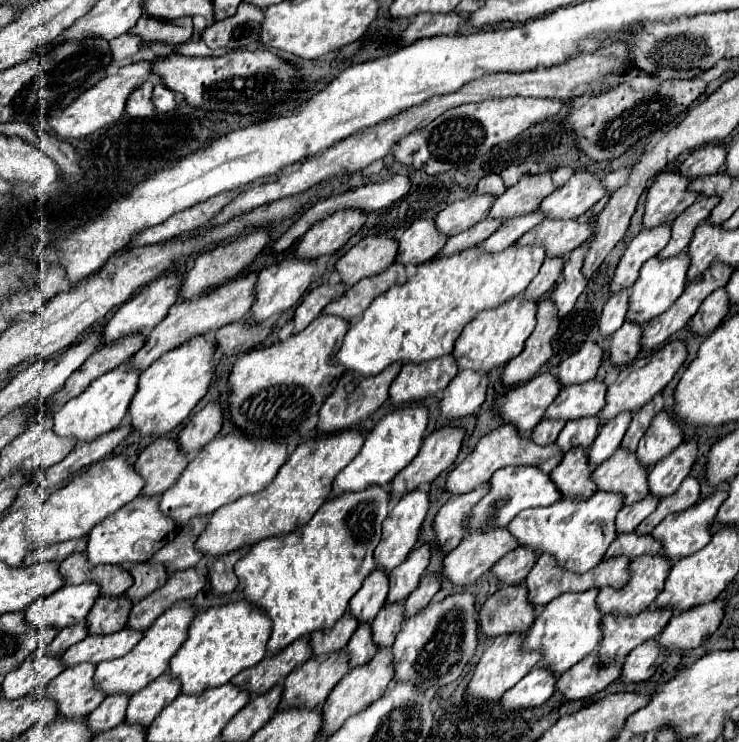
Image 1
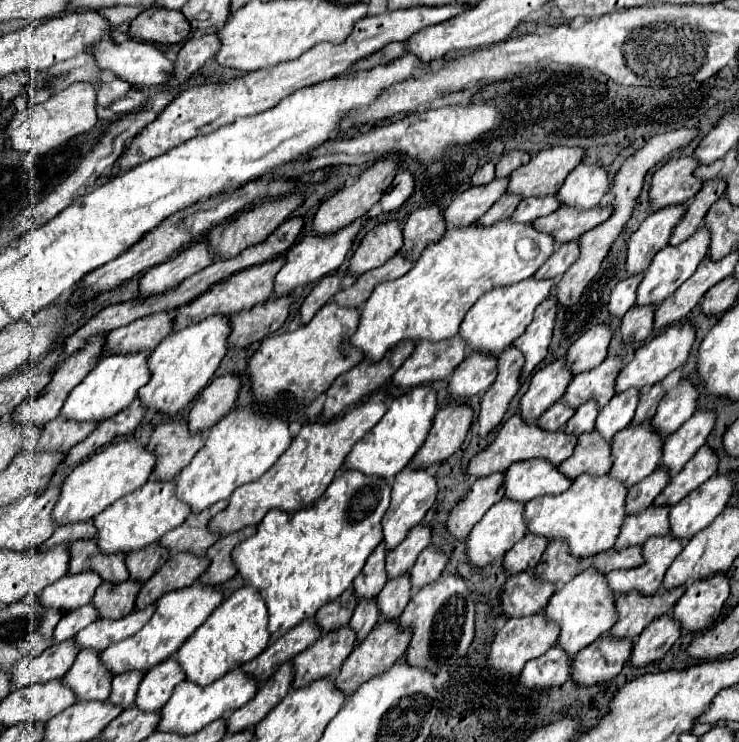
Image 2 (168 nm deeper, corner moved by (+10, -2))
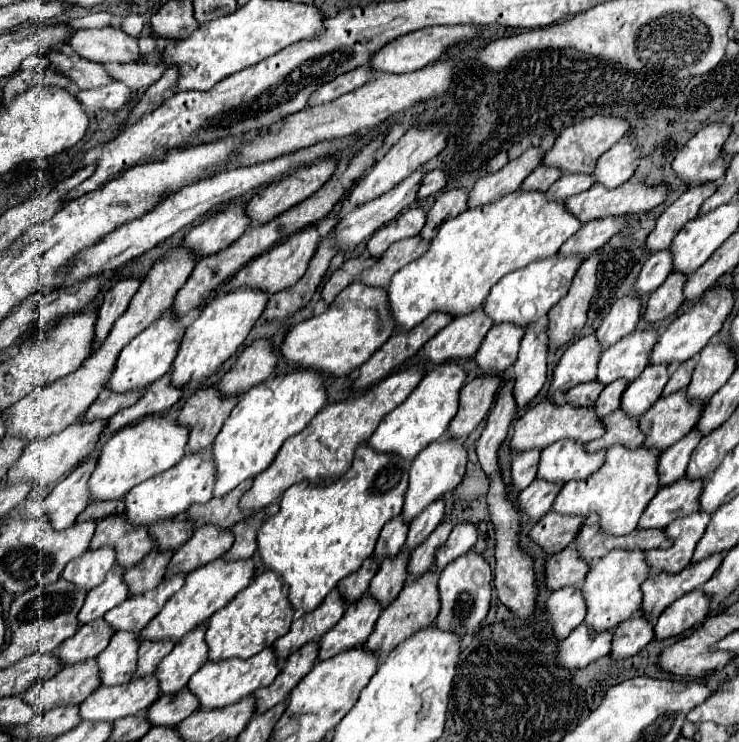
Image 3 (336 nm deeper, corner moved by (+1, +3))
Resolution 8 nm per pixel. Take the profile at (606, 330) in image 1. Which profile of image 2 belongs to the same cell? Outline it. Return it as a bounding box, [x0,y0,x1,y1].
[609,274,641,318]

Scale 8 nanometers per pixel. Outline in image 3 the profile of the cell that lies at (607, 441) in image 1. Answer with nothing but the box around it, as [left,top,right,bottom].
[622,363,670,417]

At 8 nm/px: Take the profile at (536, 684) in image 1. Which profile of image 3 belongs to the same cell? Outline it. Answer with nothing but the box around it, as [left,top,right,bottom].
[558,623,612,669]

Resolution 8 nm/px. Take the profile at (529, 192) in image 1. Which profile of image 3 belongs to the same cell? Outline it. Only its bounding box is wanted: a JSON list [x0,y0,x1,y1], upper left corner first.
[544,115,630,173]

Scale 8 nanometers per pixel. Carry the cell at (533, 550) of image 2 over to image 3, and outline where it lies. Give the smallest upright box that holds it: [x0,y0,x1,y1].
[530,511,582,555]

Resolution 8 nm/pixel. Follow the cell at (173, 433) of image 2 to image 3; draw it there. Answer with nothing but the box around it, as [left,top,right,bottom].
[180,387,238,451]

